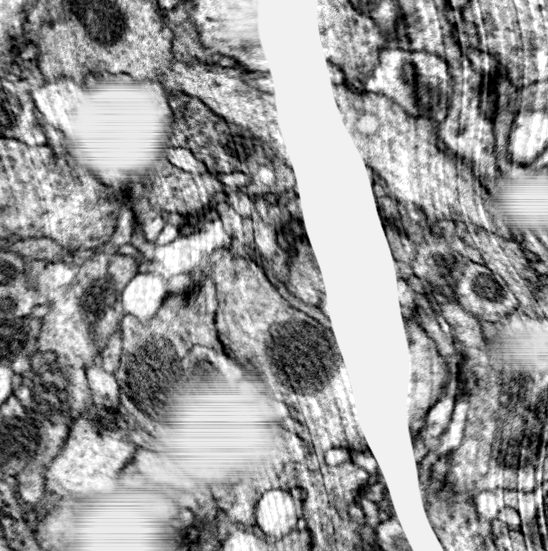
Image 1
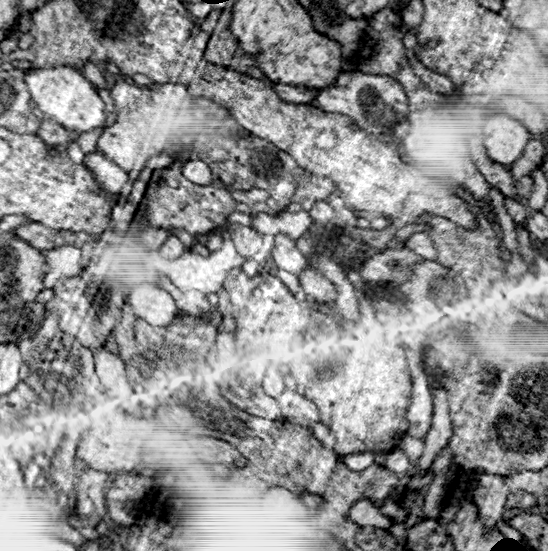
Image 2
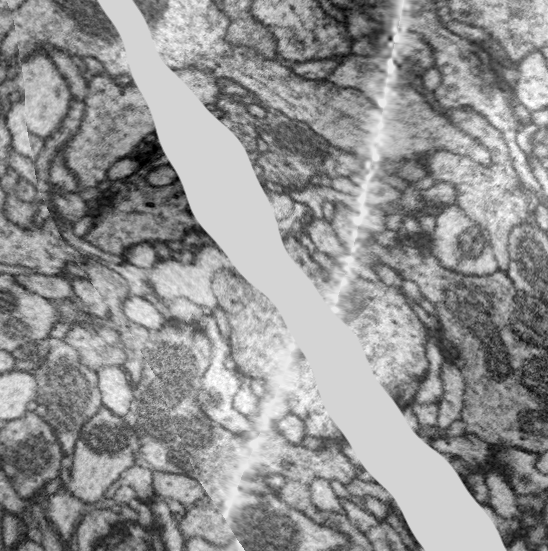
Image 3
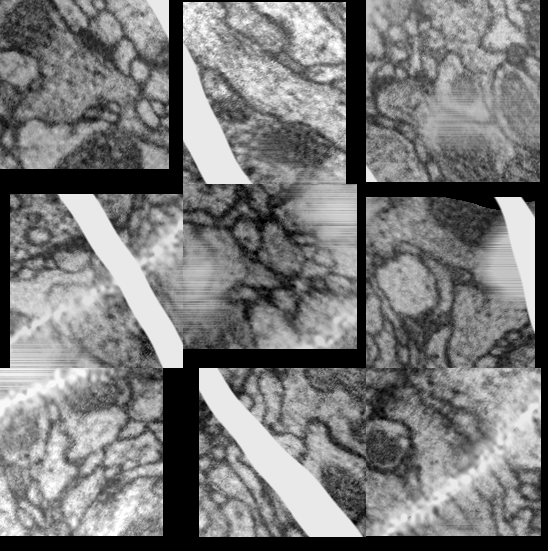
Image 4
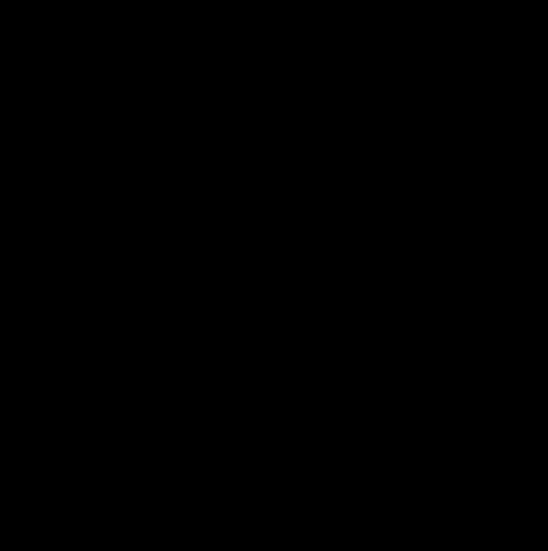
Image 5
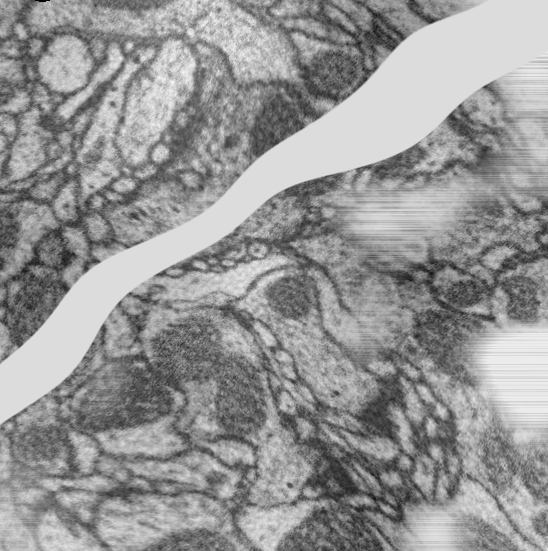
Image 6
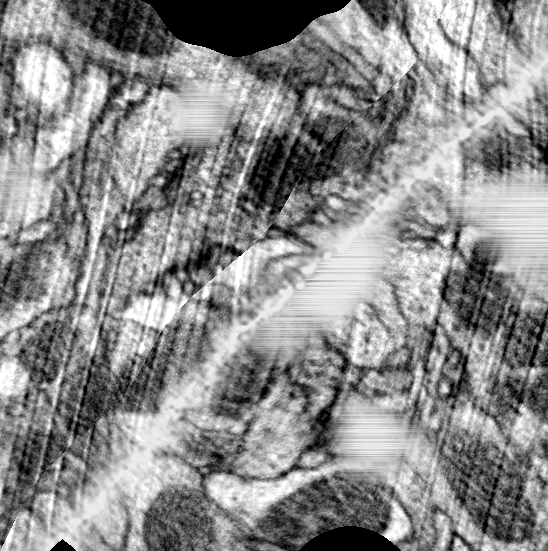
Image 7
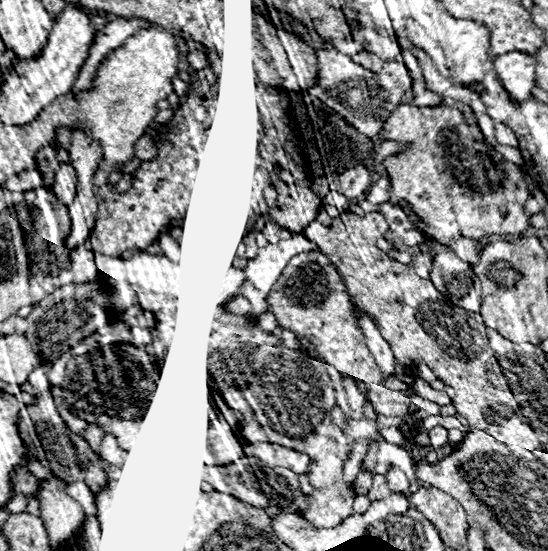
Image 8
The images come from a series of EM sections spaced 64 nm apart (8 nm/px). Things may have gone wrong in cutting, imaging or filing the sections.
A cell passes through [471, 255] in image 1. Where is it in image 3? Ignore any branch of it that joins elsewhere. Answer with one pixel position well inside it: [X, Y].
[442, 193]

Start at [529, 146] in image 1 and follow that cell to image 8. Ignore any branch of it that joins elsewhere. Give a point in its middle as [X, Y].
[517, 70]

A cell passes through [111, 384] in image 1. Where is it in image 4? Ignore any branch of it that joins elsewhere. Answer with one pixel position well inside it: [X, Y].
[275, 335]

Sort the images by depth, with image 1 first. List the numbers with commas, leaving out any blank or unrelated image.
1, 2, 3, 4, 6, 7, 8

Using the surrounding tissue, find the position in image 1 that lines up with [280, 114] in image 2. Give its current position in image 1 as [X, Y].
[260, 100]

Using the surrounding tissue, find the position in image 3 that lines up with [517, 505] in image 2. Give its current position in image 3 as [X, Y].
[532, 483]

